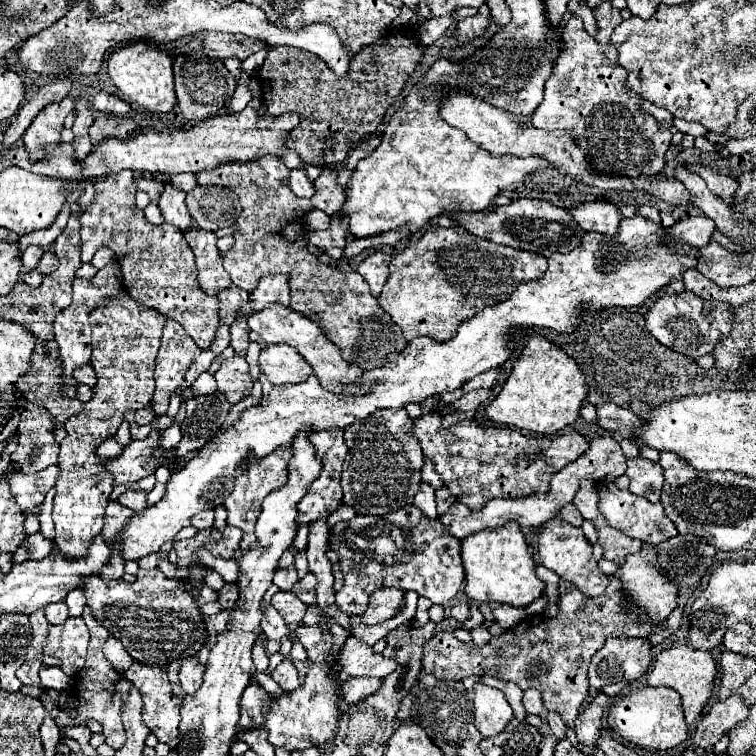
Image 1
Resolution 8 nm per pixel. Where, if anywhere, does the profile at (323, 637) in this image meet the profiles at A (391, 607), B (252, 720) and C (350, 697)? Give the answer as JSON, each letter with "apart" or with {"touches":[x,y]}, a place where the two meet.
{"A":"apart","B":{"touches":[267,711]},"C":{"touches":[340,690]}}

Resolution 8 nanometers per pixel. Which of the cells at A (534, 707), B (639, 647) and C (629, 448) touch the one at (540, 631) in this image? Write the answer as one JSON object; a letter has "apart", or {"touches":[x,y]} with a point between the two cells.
{"A":{"touches":[539,692]},"B":{"touches":[602,646]},"C":"apart"}

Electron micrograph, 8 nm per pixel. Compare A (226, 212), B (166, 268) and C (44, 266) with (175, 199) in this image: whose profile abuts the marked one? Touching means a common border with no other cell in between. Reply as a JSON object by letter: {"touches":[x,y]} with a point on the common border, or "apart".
{"A":{"touches":[188,210]},"B":{"touches":[174,225]},"C":"apart"}

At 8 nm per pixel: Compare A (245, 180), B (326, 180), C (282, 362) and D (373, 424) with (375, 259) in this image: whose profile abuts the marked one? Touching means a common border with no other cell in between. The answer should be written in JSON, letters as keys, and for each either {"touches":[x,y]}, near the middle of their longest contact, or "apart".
{"A":{"touches":[366,282]},"B":"apart","C":"apart","D":"apart"}

